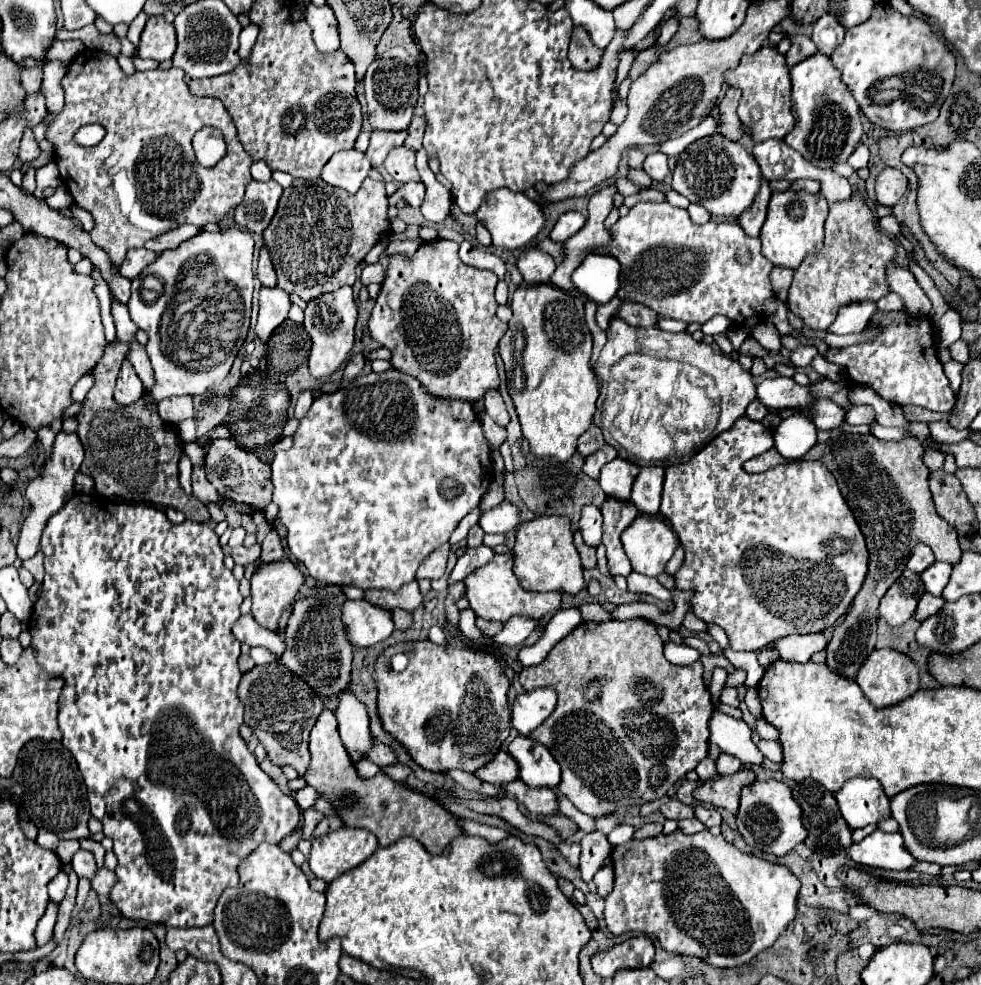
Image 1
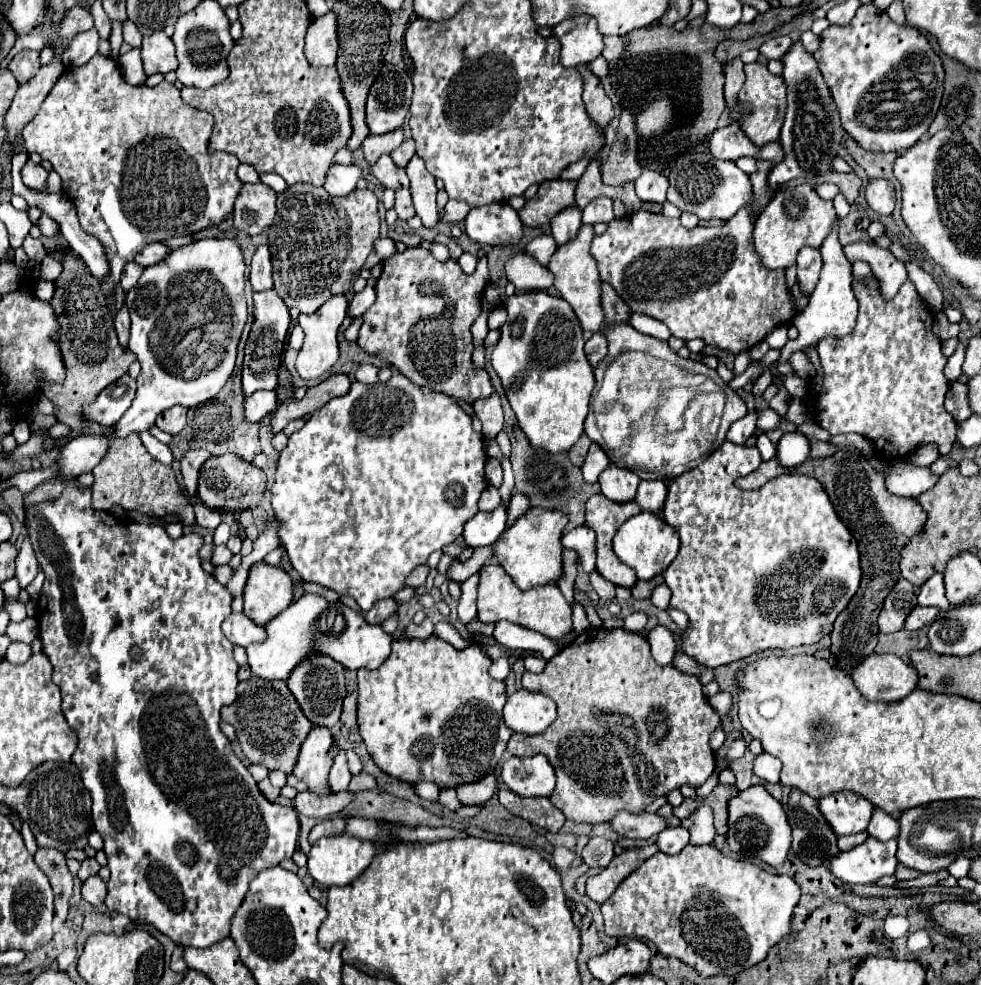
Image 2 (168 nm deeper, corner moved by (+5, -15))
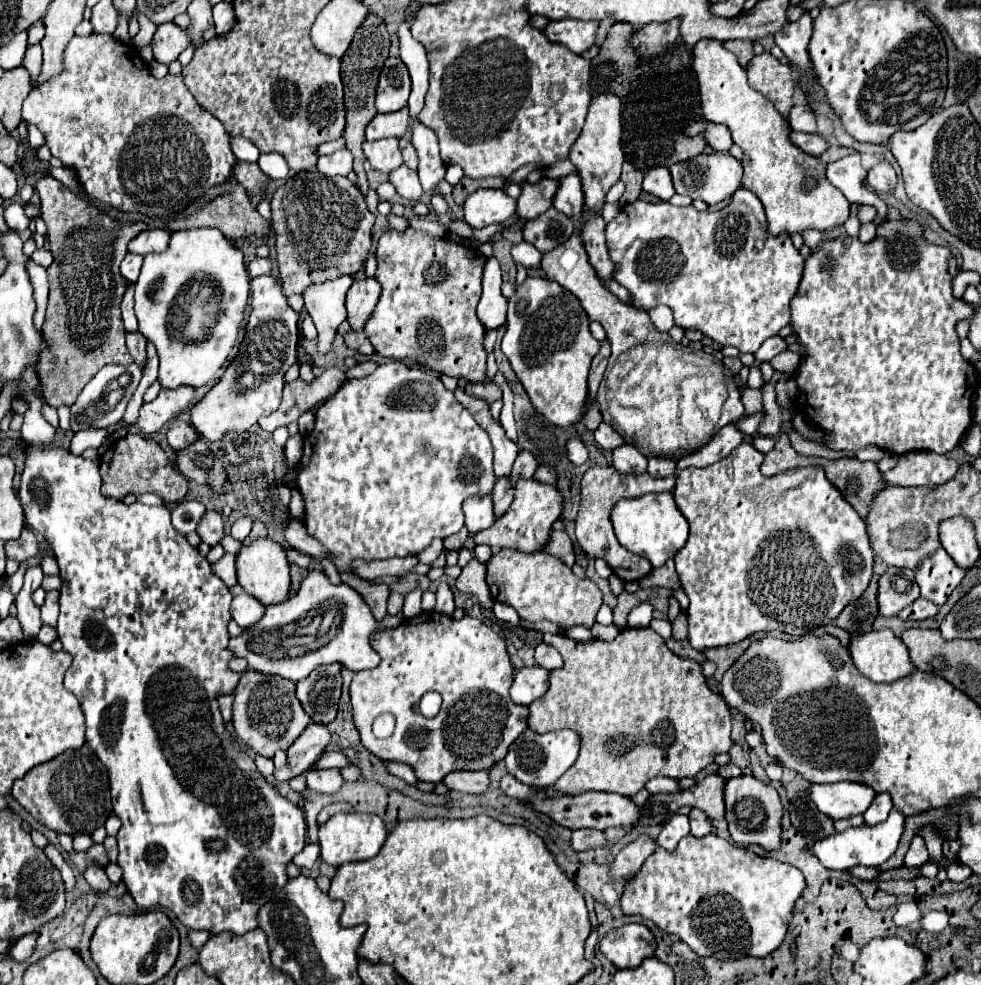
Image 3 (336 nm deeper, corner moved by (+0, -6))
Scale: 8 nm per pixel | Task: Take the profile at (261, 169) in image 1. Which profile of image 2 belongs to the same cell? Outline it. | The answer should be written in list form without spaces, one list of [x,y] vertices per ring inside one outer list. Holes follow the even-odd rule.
[[[242,163],[242,165],[238,167],[238,179],[244,181],[244,183],[260,183],[258,171],[256,171],[252,165],[246,165],[246,163]]]

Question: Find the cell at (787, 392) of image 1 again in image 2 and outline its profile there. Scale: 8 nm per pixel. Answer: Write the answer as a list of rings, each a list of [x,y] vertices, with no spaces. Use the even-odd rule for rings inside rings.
[[[750,411],[748,415],[744,415],[742,419],[738,419],[730,431],[728,431],[728,441],[732,443],[746,443],[746,439],[754,433],[756,429],[756,421],[758,421],[758,411]]]

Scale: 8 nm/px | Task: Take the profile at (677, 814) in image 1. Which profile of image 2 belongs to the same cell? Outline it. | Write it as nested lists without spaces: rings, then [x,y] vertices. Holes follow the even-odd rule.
[[[620,811],[620,813],[614,817],[612,827],[614,827],[622,837],[648,839],[648,837],[658,835],[660,831],[668,829],[668,823],[666,823],[660,815],[652,815],[652,813],[632,815],[632,813]]]

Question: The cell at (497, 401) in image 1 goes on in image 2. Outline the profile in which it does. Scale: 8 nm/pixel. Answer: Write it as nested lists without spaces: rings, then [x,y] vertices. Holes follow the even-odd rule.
[[[492,393],[486,399],[476,399],[476,403],[472,403],[476,417],[482,421],[482,435],[486,439],[494,439],[504,425],[504,417],[502,417],[502,407],[500,407],[500,397],[496,393]]]

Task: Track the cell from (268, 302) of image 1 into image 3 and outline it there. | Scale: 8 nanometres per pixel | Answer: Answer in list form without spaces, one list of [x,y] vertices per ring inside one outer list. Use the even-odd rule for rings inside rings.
[[[273,276],[251,278],[251,298],[251,314],[237,356],[231,360],[219,382],[191,406],[191,424],[197,436],[215,446],[223,442],[229,432],[237,436],[257,424],[261,416],[279,408],[285,386],[283,376],[297,360],[299,314],[289,308],[287,298],[281,292],[281,284]]]

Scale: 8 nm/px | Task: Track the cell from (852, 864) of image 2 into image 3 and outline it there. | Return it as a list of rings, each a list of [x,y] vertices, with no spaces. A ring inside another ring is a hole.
[[[893,808],[889,812],[889,818],[877,826],[859,826],[859,828],[847,828],[845,832],[835,832],[831,836],[825,836],[821,840],[811,840],[809,850],[813,856],[819,858],[819,862],[829,870],[847,870],[853,866],[879,866],[887,858],[893,856],[897,850],[899,838],[903,834],[905,814]]]

